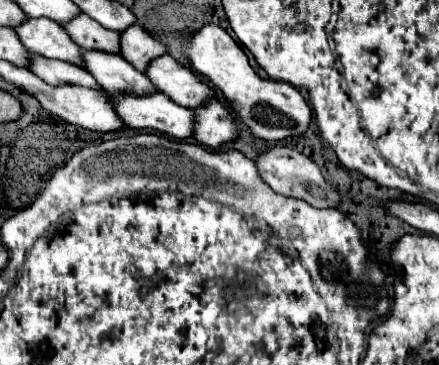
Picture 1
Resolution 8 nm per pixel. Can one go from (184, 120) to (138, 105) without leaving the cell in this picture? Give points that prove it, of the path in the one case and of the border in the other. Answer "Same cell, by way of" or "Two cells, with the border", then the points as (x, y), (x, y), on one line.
Same cell, by way of (162, 108)

